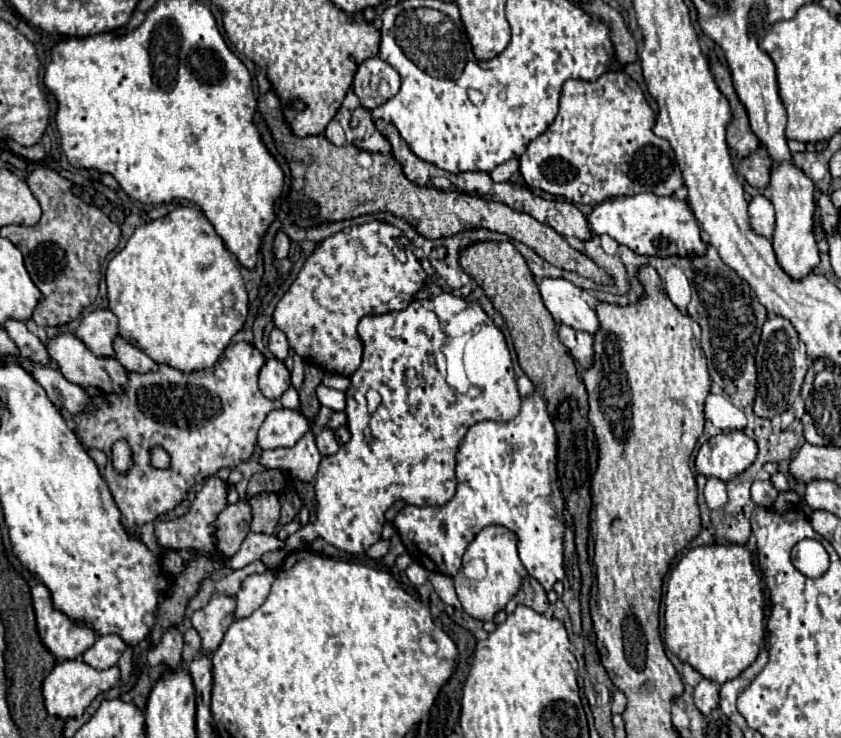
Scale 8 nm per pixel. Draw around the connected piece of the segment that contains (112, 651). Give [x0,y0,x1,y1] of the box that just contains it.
[84,634,126,670]

